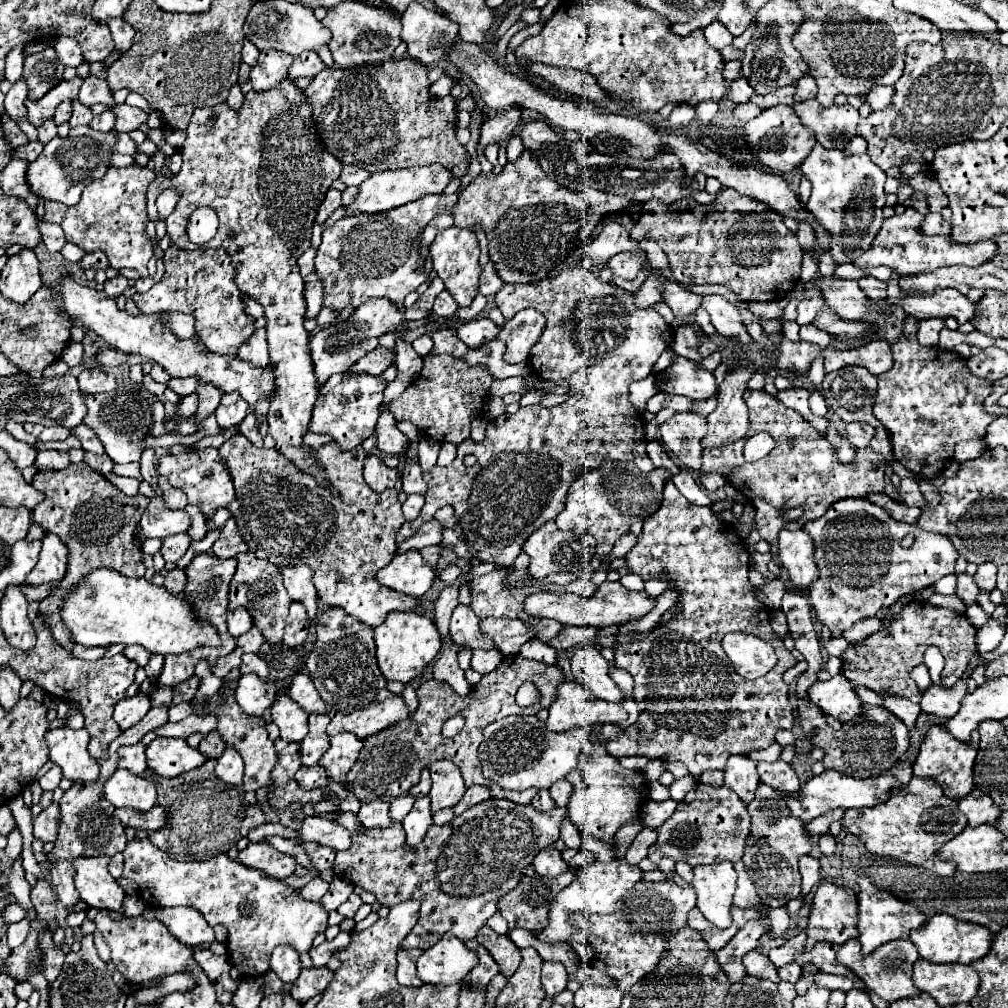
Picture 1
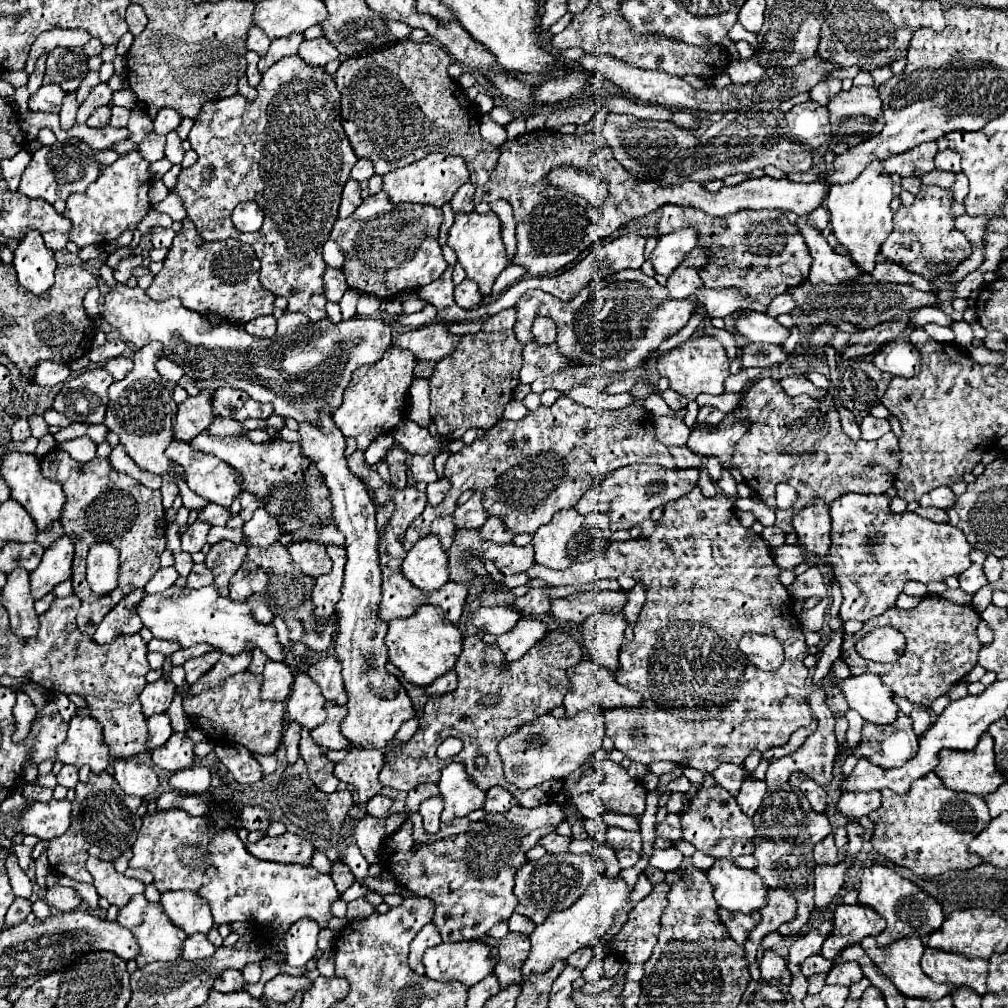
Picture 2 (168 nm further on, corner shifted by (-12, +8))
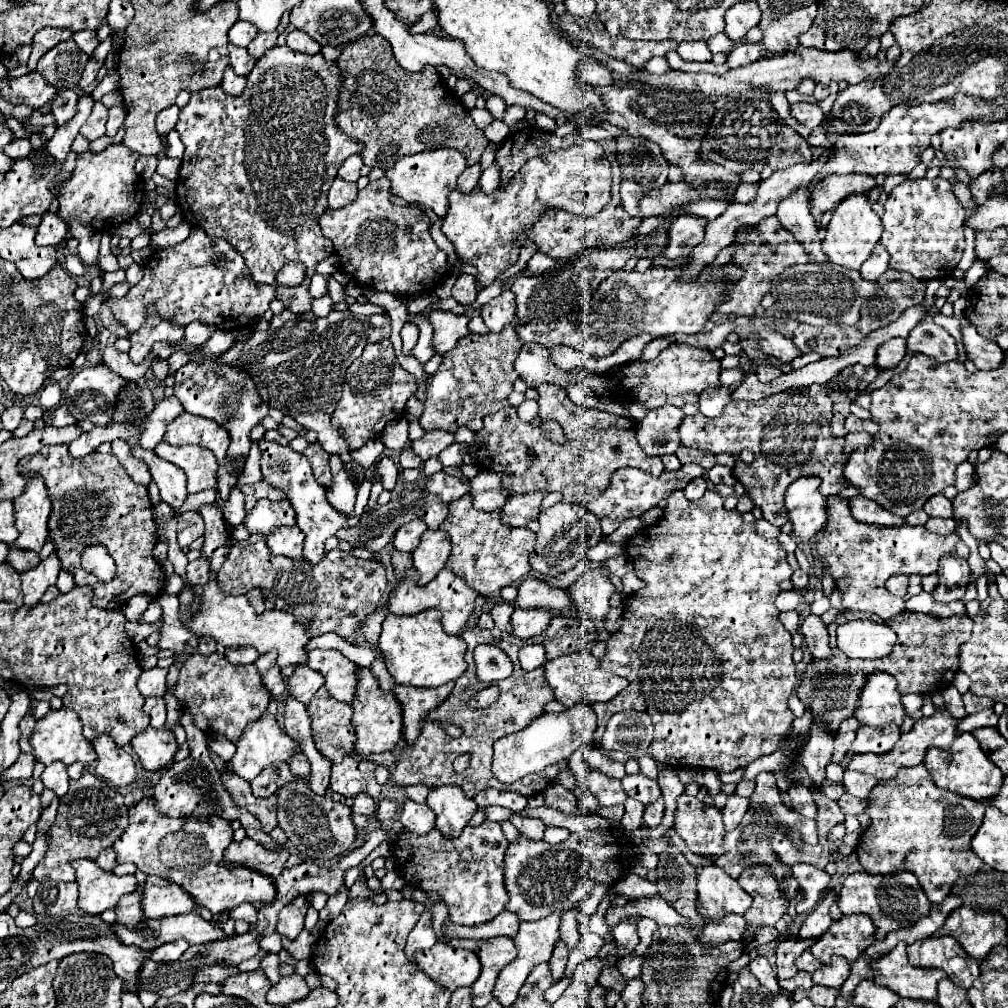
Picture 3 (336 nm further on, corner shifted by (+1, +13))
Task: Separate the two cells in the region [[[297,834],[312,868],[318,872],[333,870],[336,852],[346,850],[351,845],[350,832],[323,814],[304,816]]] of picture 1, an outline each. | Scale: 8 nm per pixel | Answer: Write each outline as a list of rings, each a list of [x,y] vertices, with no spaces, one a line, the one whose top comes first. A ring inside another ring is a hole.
[[[323,814],[304,816],[297,834],[300,843],[317,842],[337,851],[346,850],[351,845],[350,832],[337,822],[328,820]]]
[[[317,842],[300,843],[300,845],[308,854],[312,868],[318,870],[318,872],[330,872],[330,870],[333,870],[333,862],[337,852],[335,848]]]

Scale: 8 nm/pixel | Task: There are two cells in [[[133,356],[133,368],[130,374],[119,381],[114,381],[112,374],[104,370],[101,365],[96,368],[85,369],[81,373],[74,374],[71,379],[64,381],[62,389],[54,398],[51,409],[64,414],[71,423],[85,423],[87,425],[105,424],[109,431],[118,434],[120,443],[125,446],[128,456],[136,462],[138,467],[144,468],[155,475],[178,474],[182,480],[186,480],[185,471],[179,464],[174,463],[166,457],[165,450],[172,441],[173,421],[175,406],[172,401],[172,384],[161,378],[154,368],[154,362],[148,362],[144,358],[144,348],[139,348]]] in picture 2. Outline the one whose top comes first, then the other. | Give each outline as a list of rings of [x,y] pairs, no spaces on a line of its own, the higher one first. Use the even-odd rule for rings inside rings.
[[[139,348],[133,356],[130,374],[109,387],[109,402],[105,424],[109,431],[118,434],[120,443],[125,446],[128,456],[138,467],[155,475],[178,474],[186,480],[185,471],[179,464],[166,457],[165,450],[172,441],[175,406],[172,401],[172,384],[161,378],[154,368],[154,362],[144,358],[144,348]]]
[[[101,365],[96,366],[96,368],[85,369],[81,373],[74,374],[71,379],[64,381],[62,389],[54,398],[51,409],[64,414],[71,420],[71,423],[103,424],[108,409],[109,387],[113,383],[114,377]]]

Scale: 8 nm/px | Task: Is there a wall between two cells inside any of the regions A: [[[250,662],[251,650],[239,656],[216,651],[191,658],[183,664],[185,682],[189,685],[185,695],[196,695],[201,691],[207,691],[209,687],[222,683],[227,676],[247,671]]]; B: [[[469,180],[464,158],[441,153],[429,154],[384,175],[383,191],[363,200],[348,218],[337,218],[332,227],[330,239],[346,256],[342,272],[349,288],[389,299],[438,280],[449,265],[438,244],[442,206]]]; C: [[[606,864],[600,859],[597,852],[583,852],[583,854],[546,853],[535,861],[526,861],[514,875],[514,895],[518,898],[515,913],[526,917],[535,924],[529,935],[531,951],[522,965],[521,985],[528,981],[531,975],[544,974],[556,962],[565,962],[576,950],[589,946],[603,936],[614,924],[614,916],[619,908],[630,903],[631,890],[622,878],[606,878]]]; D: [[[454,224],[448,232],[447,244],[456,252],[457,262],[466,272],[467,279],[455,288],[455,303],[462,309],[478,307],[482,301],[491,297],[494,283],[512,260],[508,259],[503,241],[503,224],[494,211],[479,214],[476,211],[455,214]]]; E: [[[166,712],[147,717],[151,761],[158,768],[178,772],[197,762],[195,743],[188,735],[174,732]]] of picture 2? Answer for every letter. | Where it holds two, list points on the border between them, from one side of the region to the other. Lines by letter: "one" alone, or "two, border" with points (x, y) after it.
A: two, border (221, 653), (216, 663), (197, 681), (189, 685)
B: two, border (383, 191), (393, 203), (413, 202), (434, 205), (441, 209)
C: two, border (604, 876), (602, 875), (594, 879), (574, 903), (552, 913), (542, 923), (535, 925)
D: two, border (467, 279), (472, 279), (477, 284), (485, 298)
E: two, border (174, 732), (165, 742), (150, 753)

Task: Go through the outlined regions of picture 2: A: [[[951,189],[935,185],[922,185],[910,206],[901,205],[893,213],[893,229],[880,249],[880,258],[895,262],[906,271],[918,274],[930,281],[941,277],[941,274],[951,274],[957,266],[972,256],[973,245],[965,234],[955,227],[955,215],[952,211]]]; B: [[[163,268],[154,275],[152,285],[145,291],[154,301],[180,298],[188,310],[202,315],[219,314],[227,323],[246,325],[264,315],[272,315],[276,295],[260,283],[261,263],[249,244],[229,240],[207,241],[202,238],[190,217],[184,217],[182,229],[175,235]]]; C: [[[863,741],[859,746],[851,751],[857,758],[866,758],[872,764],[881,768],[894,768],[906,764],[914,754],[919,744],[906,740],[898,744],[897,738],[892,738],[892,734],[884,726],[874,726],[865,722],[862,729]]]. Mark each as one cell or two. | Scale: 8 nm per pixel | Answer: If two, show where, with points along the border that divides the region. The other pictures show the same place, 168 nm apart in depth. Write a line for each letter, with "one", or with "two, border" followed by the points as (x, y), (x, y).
A: one
B: one
C: one

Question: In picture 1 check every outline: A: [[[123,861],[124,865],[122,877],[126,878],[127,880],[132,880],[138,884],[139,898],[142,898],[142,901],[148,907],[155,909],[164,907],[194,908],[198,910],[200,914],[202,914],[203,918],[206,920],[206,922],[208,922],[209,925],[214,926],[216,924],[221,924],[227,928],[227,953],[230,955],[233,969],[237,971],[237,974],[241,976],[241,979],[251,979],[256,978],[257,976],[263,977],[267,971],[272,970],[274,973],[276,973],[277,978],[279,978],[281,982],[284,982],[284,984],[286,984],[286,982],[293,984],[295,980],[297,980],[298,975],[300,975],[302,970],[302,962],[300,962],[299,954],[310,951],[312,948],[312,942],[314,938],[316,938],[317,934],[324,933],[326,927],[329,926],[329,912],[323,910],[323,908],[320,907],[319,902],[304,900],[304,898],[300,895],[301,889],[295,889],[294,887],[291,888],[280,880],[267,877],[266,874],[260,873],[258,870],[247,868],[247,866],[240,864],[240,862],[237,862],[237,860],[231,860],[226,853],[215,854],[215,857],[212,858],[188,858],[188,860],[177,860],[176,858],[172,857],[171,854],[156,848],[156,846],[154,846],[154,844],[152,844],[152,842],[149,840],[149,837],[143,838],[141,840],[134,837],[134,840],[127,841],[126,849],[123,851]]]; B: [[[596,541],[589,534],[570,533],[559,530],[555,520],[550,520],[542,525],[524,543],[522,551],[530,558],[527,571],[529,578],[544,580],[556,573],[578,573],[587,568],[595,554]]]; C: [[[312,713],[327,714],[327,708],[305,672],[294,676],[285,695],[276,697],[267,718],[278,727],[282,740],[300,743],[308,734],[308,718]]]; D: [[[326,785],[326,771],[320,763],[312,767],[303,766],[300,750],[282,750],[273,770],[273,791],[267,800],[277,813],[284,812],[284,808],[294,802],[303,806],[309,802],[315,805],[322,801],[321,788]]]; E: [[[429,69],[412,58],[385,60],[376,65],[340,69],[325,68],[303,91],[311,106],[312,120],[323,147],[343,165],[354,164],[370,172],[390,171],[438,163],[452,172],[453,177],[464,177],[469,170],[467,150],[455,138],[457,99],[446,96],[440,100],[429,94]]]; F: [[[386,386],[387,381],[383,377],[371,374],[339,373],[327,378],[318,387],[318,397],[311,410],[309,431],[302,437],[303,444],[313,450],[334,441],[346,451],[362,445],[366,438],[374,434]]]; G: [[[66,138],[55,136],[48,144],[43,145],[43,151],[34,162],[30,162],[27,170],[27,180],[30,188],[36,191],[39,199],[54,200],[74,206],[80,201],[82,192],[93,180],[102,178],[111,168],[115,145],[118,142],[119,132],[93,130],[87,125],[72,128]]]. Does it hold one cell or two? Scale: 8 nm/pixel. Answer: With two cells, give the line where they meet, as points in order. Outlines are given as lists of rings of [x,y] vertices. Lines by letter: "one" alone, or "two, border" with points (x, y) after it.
A: two, border (299, 953), (287, 944), (278, 945), (269, 957), (268, 967), (270, 969)
B: one
C: two, border (285, 694), (291, 697), (309, 714)
D: two, border (302, 766), (295, 772), (295, 780), (303, 788), (320, 789)
E: one
F: two, border (308, 431), (324, 433), (334, 440)
G: one

